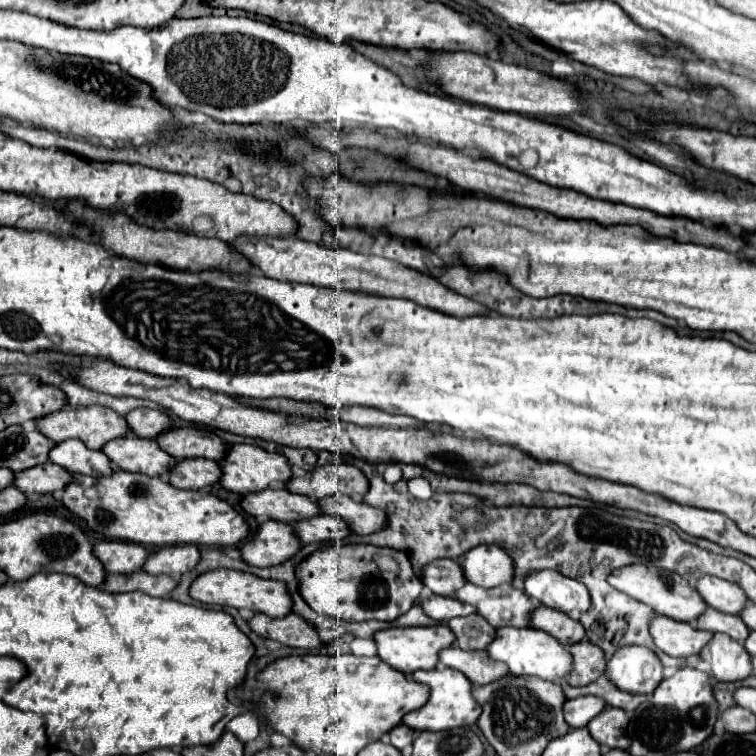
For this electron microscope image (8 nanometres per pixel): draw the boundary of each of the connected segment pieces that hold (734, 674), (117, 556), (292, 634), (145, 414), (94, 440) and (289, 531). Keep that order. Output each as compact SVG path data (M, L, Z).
M716 633L700 657L710 663L718 681L744 681L754 675L748 651L724 633Z
M102 541L94 545L94 555L102 561L104 569L114 575L136 573L148 559L148 551L142 545L128 541Z
M256 613L248 623L250 623L250 629L260 637L280 641L288 647L298 647L306 651L322 647L318 631L296 613L290 613L282 619L272 619L272 617L266 617L264 613Z
M134 409L126 419L138 437L148 439L156 439L172 427L172 419L168 417L168 413L158 409Z
M90 405L84 409L58 411L56 415L36 419L36 425L38 425L38 431L44 431L44 435L54 439L56 443L66 441L66 439L82 439L90 449L102 449L108 441L126 437L130 433L130 427L122 415L118 415L116 411L112 411L108 407L100 407L100 405Z
M268 521L242 547L242 557L254 567L274 567L292 559L302 549L294 523Z

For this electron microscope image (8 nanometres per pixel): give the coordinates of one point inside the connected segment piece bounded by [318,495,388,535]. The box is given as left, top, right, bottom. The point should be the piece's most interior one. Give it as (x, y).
(364, 519)

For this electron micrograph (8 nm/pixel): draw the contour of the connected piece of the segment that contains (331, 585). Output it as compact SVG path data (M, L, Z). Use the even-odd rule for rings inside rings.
M332 545L322 551L312 553L308 559L304 559L298 569L296 577L300 579L300 595L304 601L318 613L330 615L338 621L394 621L418 601L418 595L422 591L422 577L414 571L414 567L408 561L408 555L404 551L394 549L380 549L374 545Z

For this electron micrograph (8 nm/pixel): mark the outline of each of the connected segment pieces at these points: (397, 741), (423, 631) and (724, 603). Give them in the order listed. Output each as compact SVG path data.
M398 725L398 727L394 727L392 731L390 731L390 739L392 739L392 745L396 747L396 749L404 749L404 747L408 747L408 745L412 745L414 743L414 739L416 739L416 731L414 729L410 729L408 725Z
M434 625L434 627L396 627L396 629L384 629L374 635L378 645L378 657L384 659L390 667L402 671L404 675L410 675L418 669L434 669L438 665L438 655L442 649L448 649L454 645L456 635L450 631L448 625Z
M708 575L700 577L696 581L696 589L700 591L700 595L704 595L704 601L710 607L730 615L738 615L748 605L748 597L740 589L740 585L728 583L718 577L708 577Z

